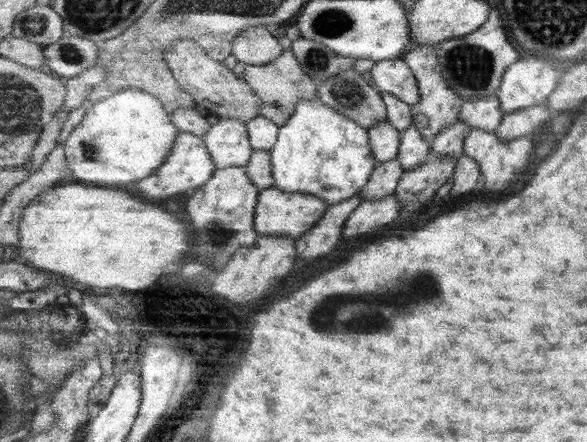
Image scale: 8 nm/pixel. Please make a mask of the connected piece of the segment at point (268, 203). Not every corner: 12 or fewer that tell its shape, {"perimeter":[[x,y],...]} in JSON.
{"perimeter":[[261,191],[255,226],[264,237],[298,240],[328,202],[313,194]]}

